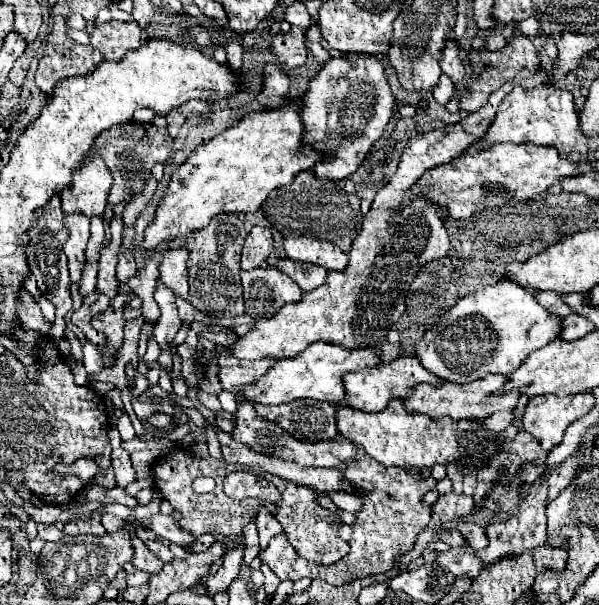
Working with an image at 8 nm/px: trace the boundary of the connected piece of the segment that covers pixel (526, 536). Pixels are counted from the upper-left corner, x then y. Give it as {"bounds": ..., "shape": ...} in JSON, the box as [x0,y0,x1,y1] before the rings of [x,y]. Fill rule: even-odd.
{"bounds":[475,479,547,567],"shape":[[[539,479],[533,487],[531,493],[525,497],[525,501],[519,505],[519,513],[515,517],[511,517],[509,521],[495,521],[491,525],[487,525],[487,537],[489,537],[489,545],[481,551],[475,551],[475,555],[481,559],[483,567],[511,555],[517,557],[527,549],[537,549],[541,545],[545,545],[547,539],[547,527],[545,527],[545,497],[547,497],[547,483],[543,479]]]}

